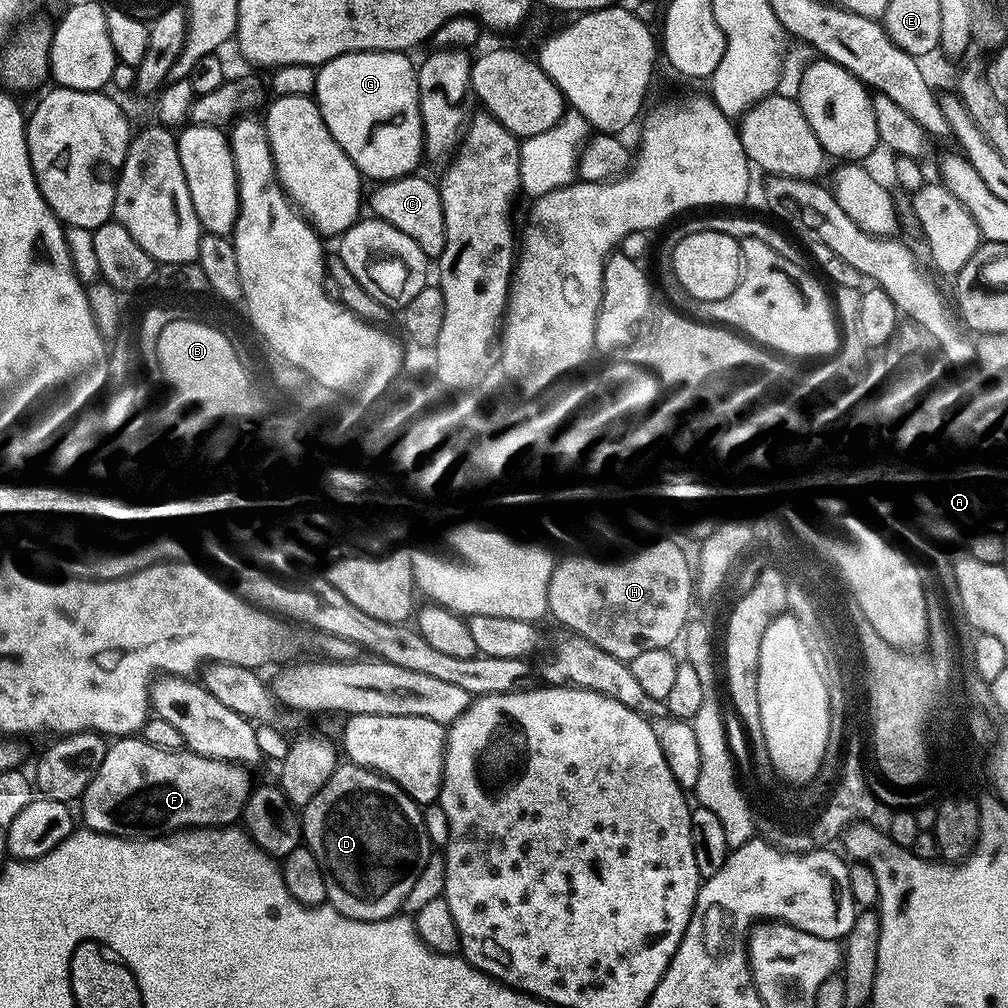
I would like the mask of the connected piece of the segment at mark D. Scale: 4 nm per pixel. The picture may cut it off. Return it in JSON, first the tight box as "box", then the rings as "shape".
{"box":[302,762,434,920],"shape":[[[347,762],[337,763],[334,774],[330,774],[330,778],[326,778],[326,786],[322,786],[322,790],[318,790],[318,794],[314,794],[314,798],[310,798],[310,802],[303,805],[302,840],[315,854],[322,866],[322,874],[326,878],[326,890],[328,891],[327,903],[339,910],[343,916],[349,916],[355,920],[384,920],[387,916],[397,915],[403,909],[406,894],[410,894],[414,882],[418,882],[418,874],[422,874],[429,856],[434,852],[434,845],[428,839],[428,831],[424,825],[424,813],[421,805],[417,804],[415,800],[411,800],[393,780],[371,772],[369,768]]]}

